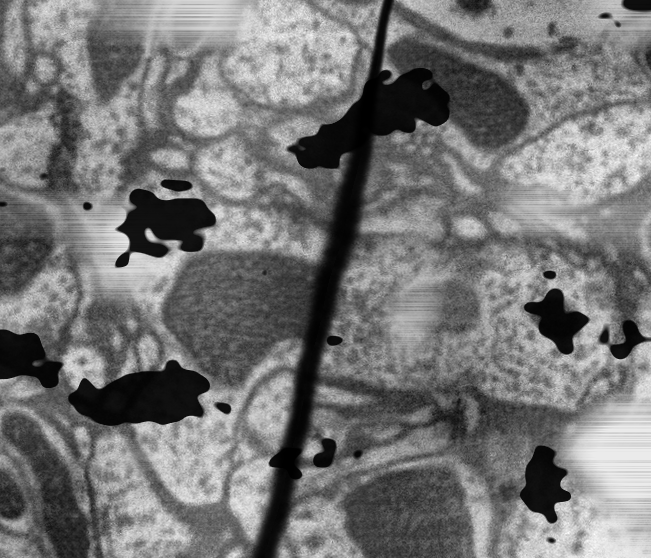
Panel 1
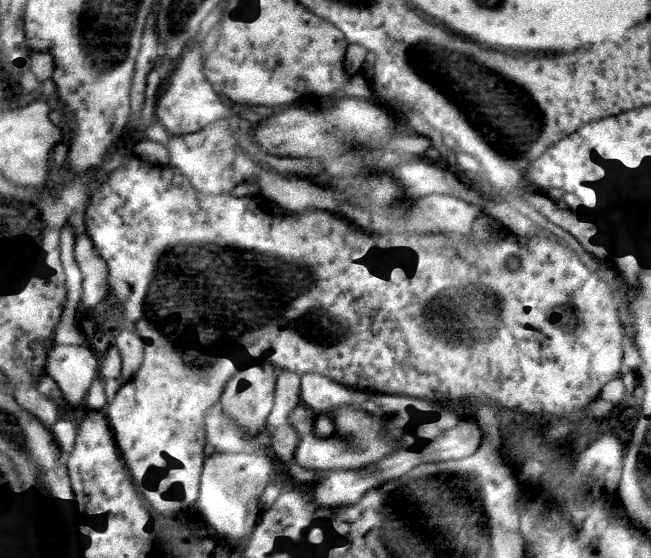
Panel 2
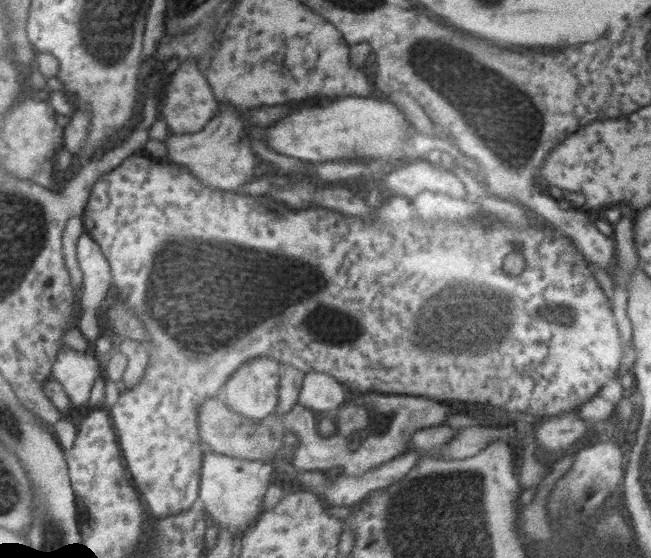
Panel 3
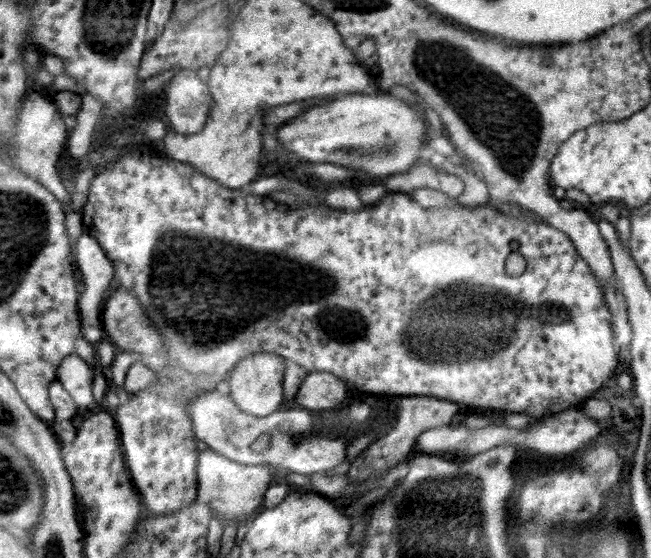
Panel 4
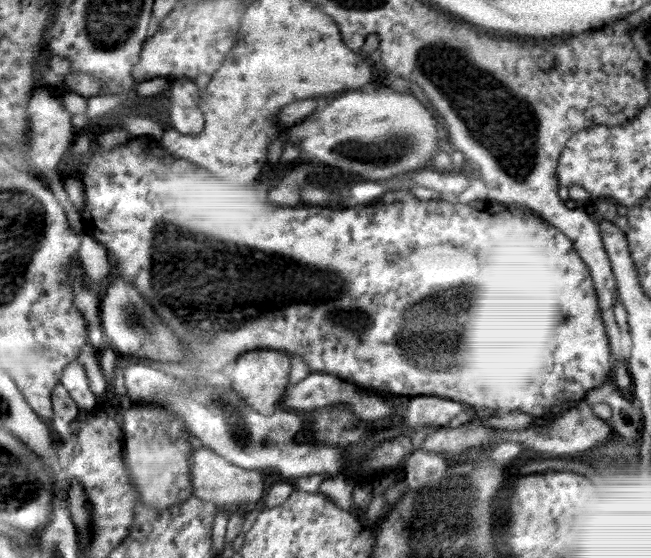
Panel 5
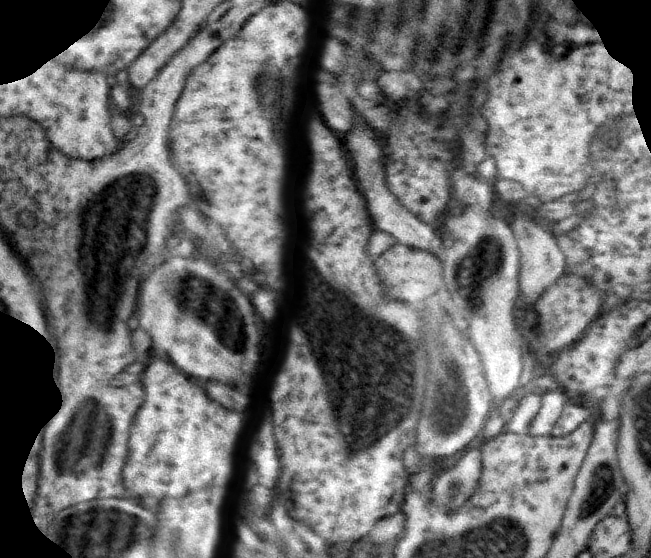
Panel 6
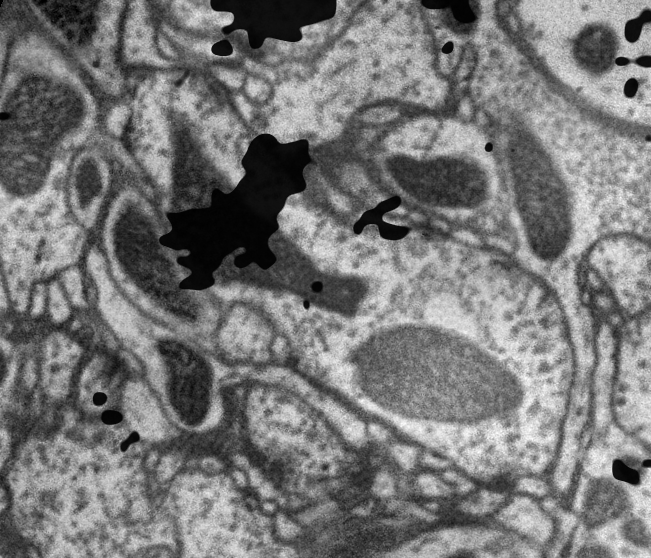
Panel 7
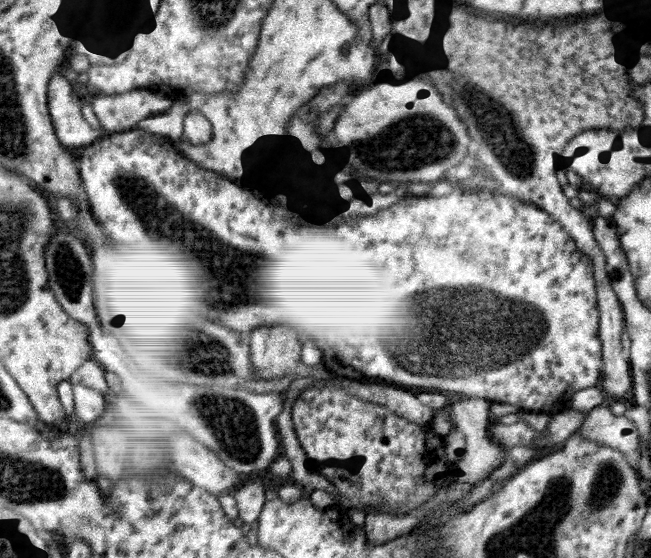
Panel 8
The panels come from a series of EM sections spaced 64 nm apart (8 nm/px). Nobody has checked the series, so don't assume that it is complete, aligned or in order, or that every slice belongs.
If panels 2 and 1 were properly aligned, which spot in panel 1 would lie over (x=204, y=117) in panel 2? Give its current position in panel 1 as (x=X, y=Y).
(x=227, y=121)

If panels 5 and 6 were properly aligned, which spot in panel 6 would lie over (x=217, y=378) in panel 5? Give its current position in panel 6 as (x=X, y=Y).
(x=450, y=309)

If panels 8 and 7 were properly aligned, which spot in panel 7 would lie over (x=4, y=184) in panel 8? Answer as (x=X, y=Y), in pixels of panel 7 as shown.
(x=60, y=74)

